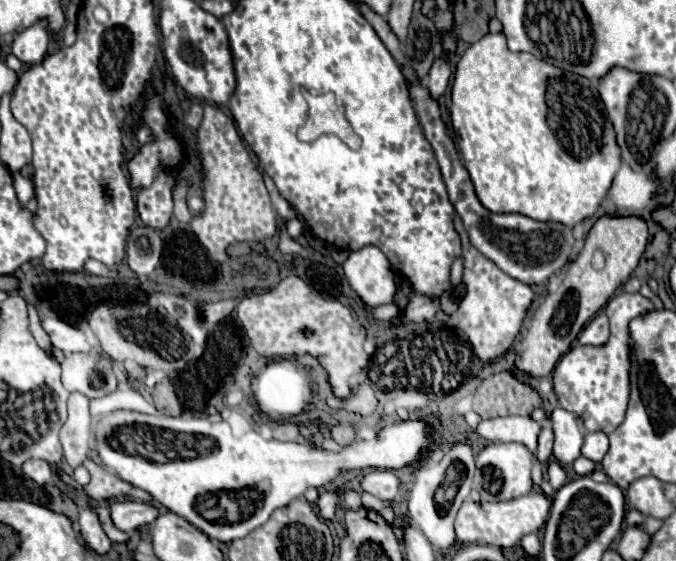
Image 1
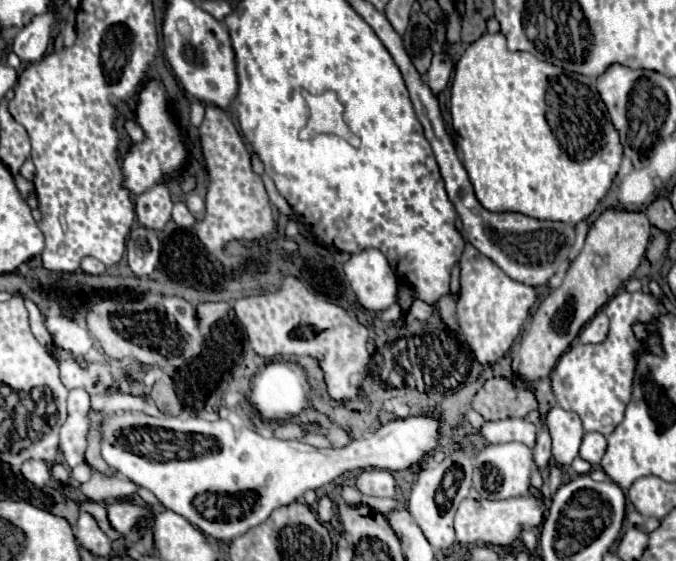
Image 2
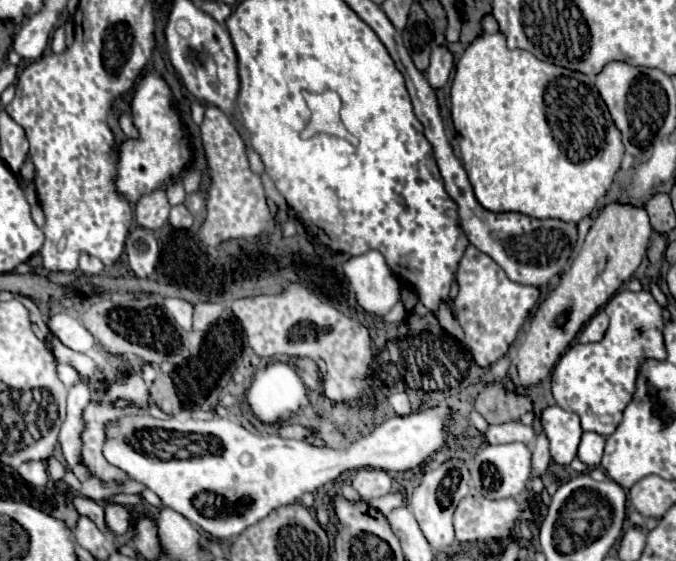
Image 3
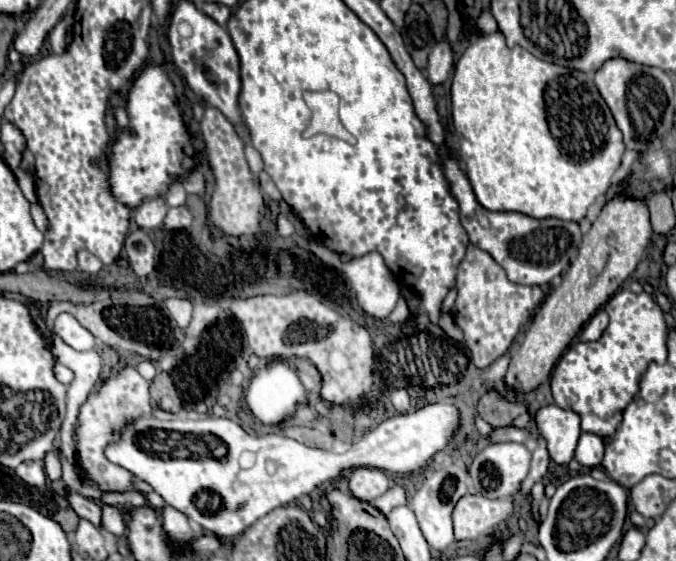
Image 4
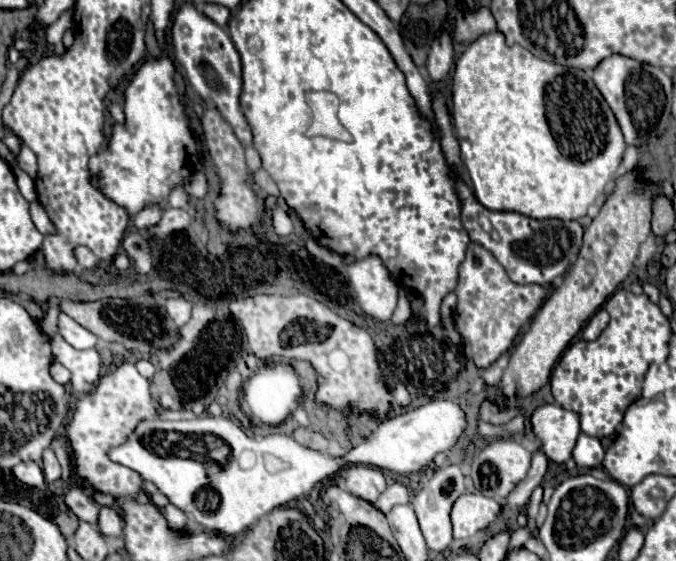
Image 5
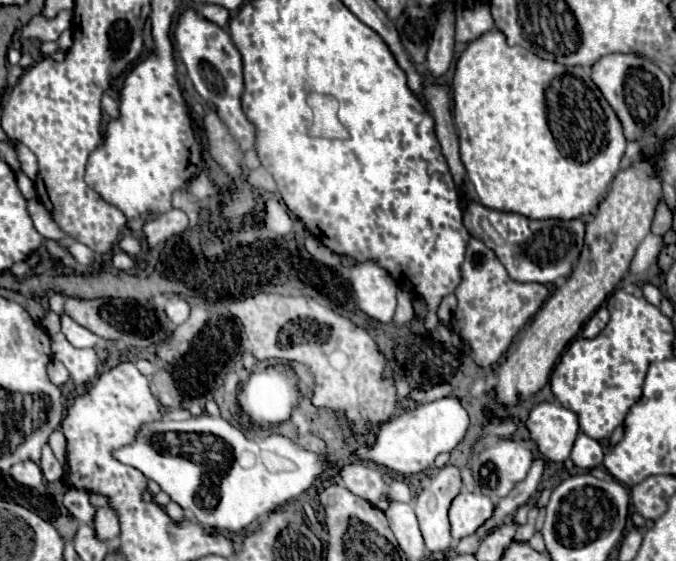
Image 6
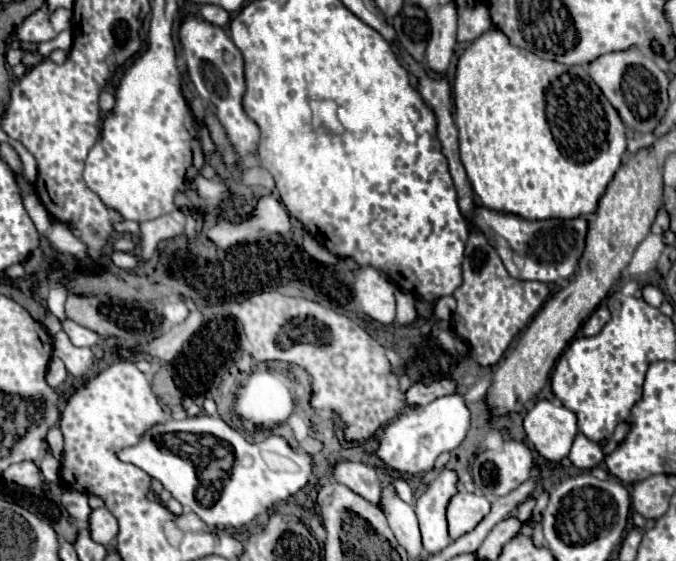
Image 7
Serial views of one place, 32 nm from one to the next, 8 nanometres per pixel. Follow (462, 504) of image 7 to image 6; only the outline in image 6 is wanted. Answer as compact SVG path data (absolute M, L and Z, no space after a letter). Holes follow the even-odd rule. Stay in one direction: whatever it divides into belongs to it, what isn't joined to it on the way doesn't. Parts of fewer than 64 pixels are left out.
M460 492L448 510L450 518L450 534L454 540L470 536L484 520L490 518L494 502L484 494L470 494ZM464 498L464 500L462 500Z

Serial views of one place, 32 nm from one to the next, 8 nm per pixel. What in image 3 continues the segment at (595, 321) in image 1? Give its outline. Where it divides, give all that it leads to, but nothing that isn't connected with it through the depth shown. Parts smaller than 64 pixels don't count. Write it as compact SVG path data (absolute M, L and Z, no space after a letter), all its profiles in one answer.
M600 310L600 312L596 312L596 316L584 326L584 330L582 330L582 334L578 336L578 340L580 340L580 342L598 342L598 340L602 340L606 328L608 328L608 316L606 316L604 310Z

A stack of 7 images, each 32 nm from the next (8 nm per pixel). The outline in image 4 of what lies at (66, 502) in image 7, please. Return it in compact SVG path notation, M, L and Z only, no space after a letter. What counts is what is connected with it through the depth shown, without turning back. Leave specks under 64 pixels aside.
M76 490L68 492L66 500L68 500L68 504L72 506L72 510L74 510L80 518L84 518L84 520L92 522L96 528L100 528L100 504L96 504L94 500L82 496L82 494L76 492Z

